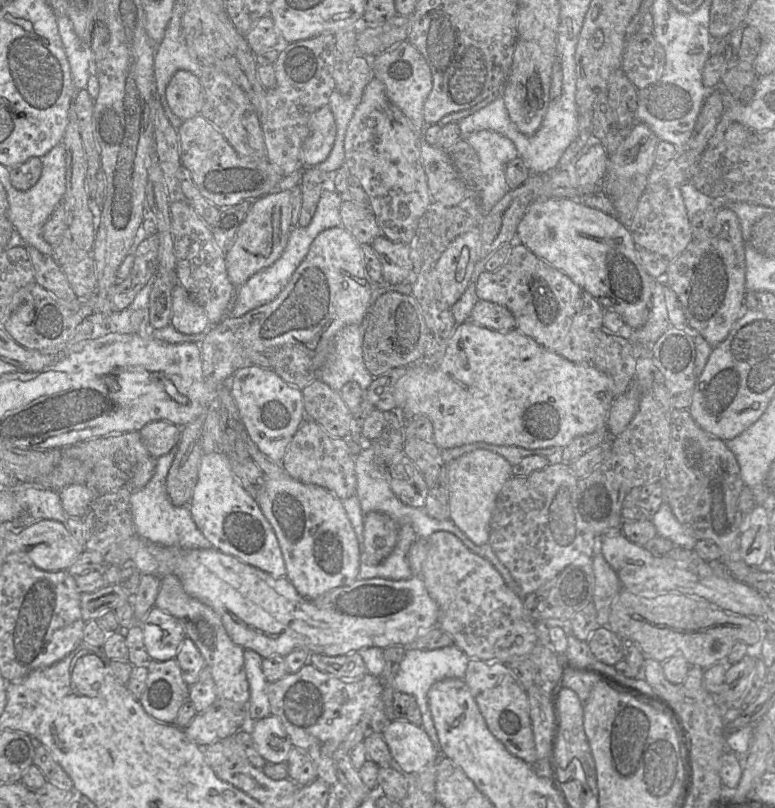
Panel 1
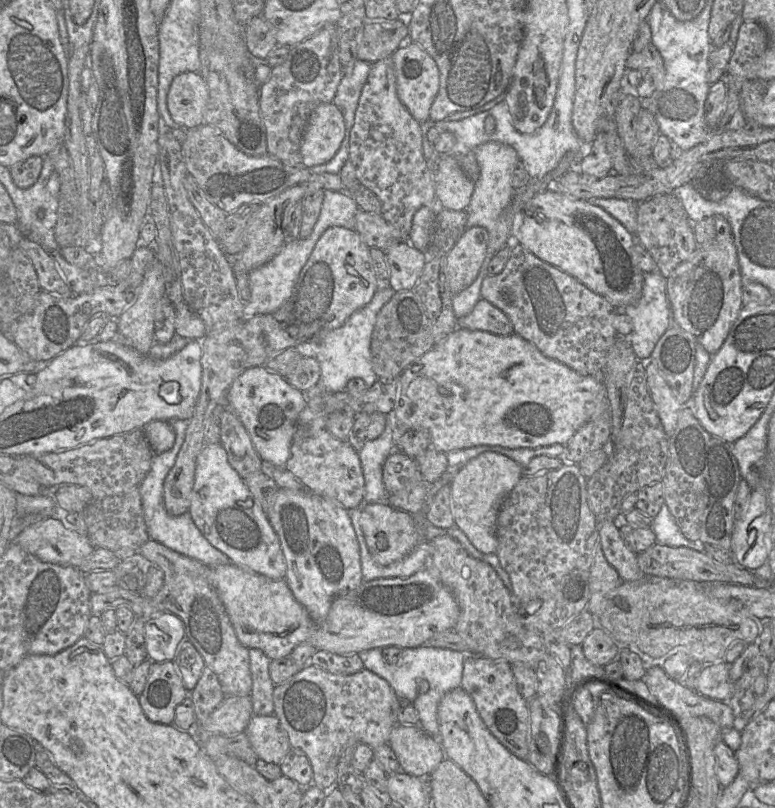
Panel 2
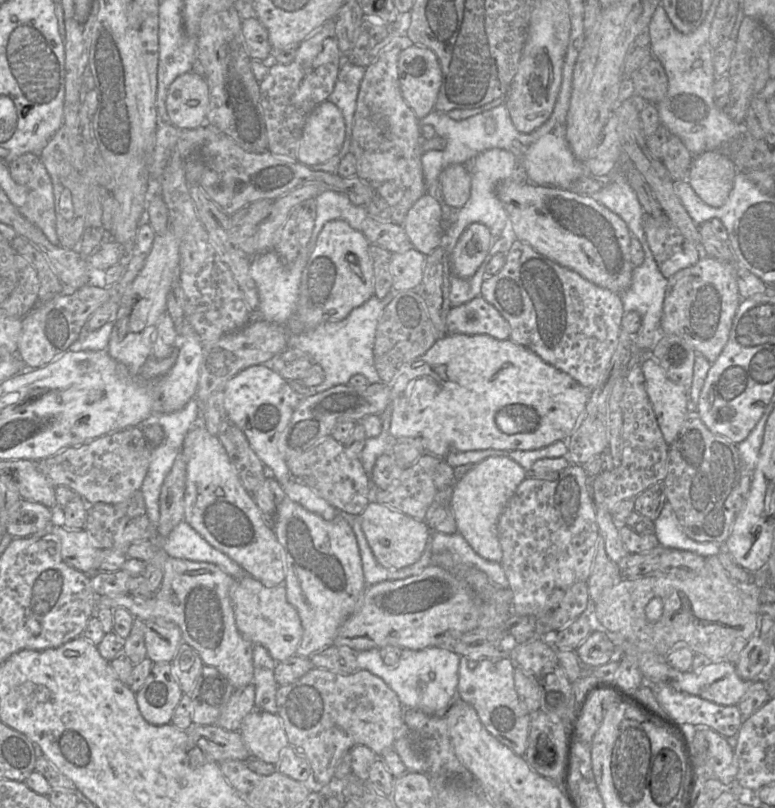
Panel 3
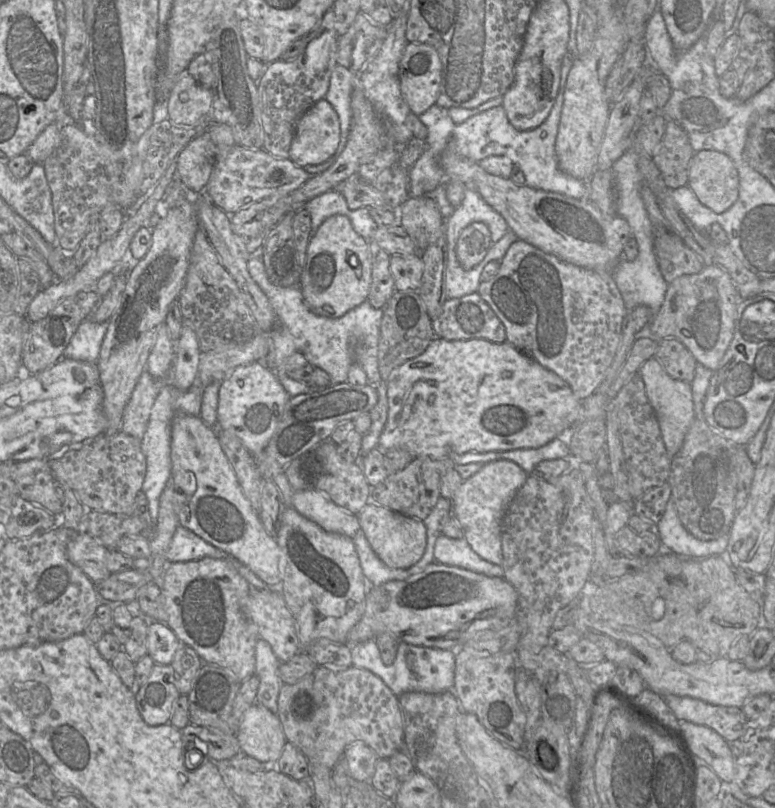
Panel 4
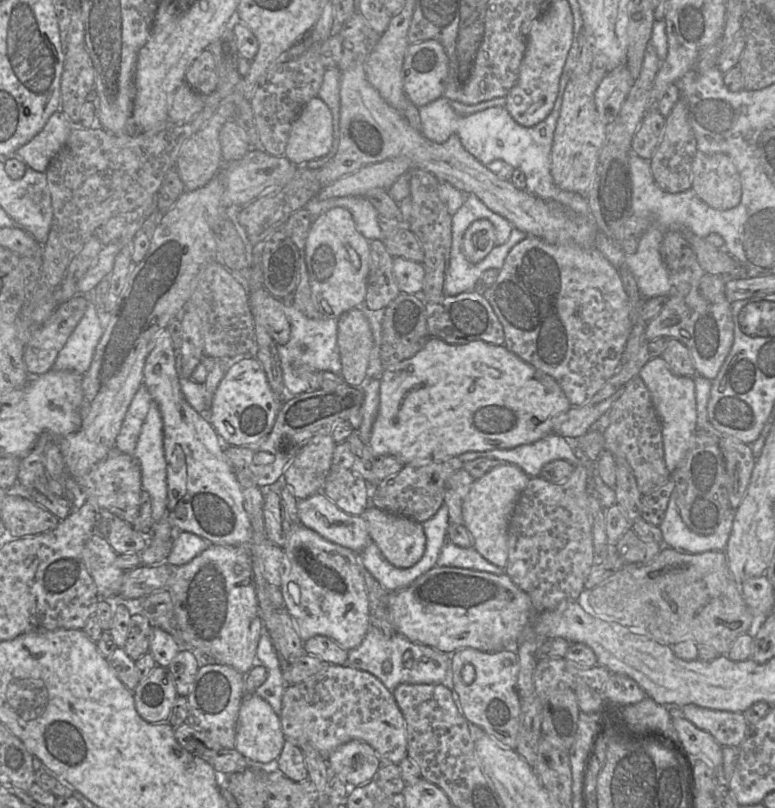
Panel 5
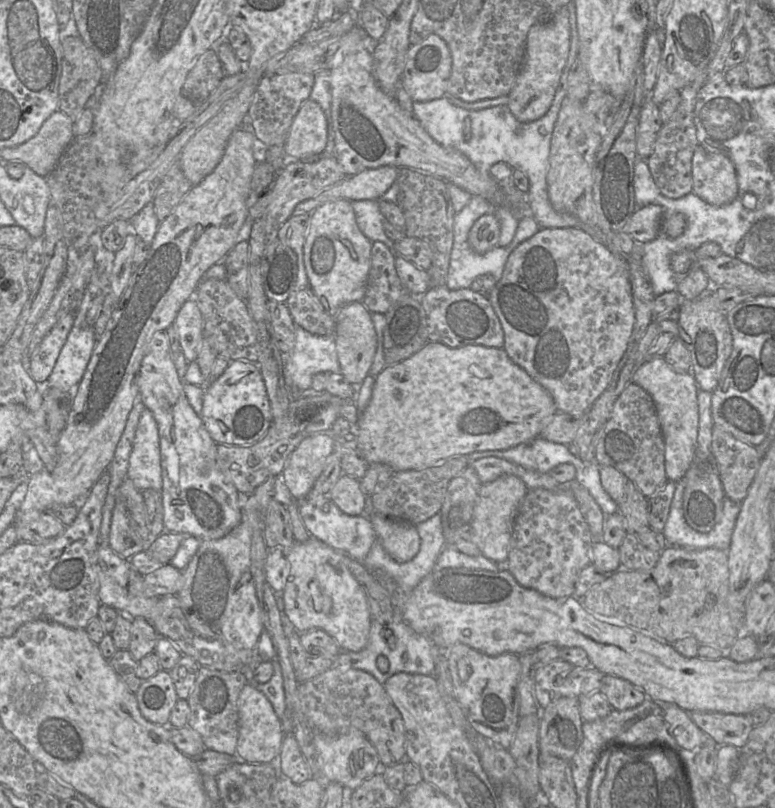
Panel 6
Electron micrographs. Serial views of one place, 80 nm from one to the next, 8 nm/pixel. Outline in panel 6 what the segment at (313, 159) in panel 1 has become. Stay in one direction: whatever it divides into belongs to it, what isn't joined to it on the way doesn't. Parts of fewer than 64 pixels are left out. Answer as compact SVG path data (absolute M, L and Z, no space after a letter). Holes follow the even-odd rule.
M307 100L294 117L284 152L288 160L303 160L307 156L322 153L328 139L327 119L320 105Z

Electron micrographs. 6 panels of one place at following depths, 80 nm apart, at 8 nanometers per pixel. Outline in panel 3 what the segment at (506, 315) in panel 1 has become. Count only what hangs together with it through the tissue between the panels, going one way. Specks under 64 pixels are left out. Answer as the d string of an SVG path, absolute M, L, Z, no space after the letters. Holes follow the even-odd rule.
M481 295L457 307L446 318L448 334L486 334L498 340L510 337L510 326L499 311Z

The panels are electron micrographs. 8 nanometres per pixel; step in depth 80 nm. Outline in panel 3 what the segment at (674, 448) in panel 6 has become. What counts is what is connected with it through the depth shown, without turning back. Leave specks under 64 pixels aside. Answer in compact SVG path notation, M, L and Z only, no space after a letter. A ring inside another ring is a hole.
M652 356L641 362L646 391L663 437L670 445L678 435L690 409L688 392L671 381Z

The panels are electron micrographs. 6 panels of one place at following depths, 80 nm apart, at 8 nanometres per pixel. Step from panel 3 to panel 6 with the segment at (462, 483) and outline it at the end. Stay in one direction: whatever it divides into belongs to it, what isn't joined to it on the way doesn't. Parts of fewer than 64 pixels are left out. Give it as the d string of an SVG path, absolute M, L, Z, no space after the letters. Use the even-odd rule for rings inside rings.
M506 474L492 482L483 483L478 491L471 530L477 538L481 554L495 563L508 560L514 520L527 490L519 477Z

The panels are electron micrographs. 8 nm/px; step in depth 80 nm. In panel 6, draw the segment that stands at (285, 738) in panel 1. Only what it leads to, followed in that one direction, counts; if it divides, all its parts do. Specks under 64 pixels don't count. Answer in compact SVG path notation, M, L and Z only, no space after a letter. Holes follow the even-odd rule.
M247 683L238 698L237 759L250 764L272 762L280 754L285 733L271 702L253 684Z

